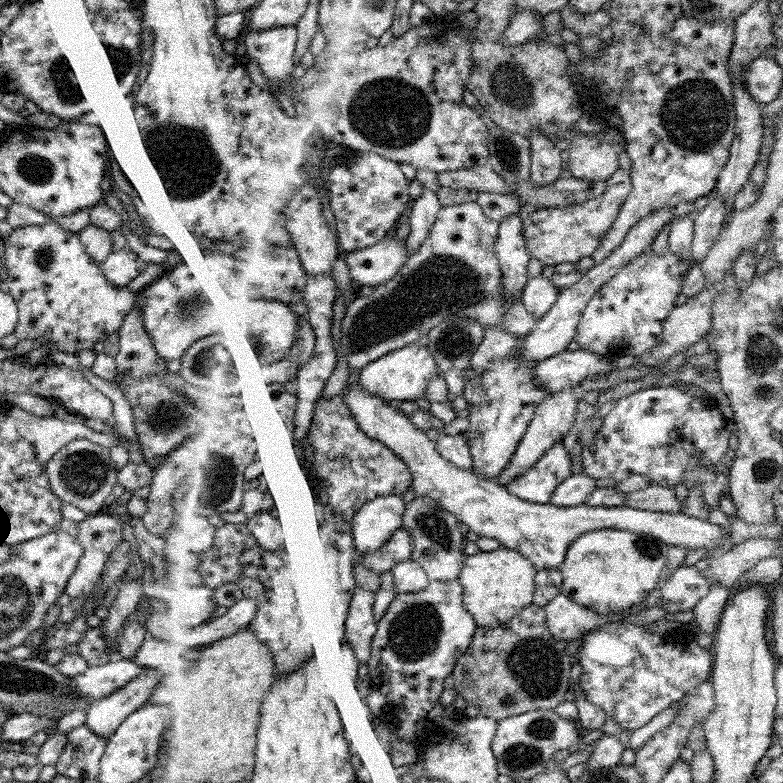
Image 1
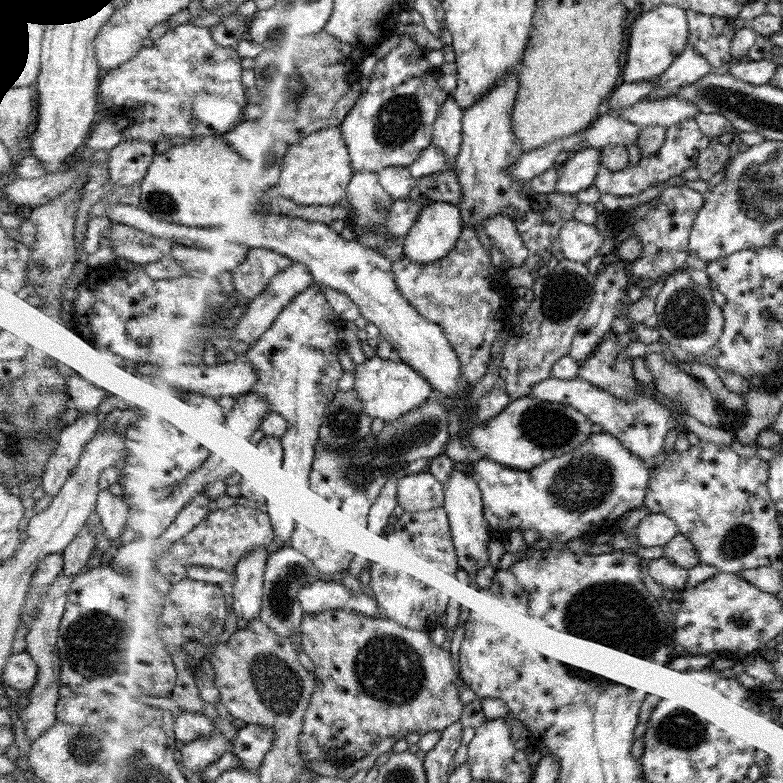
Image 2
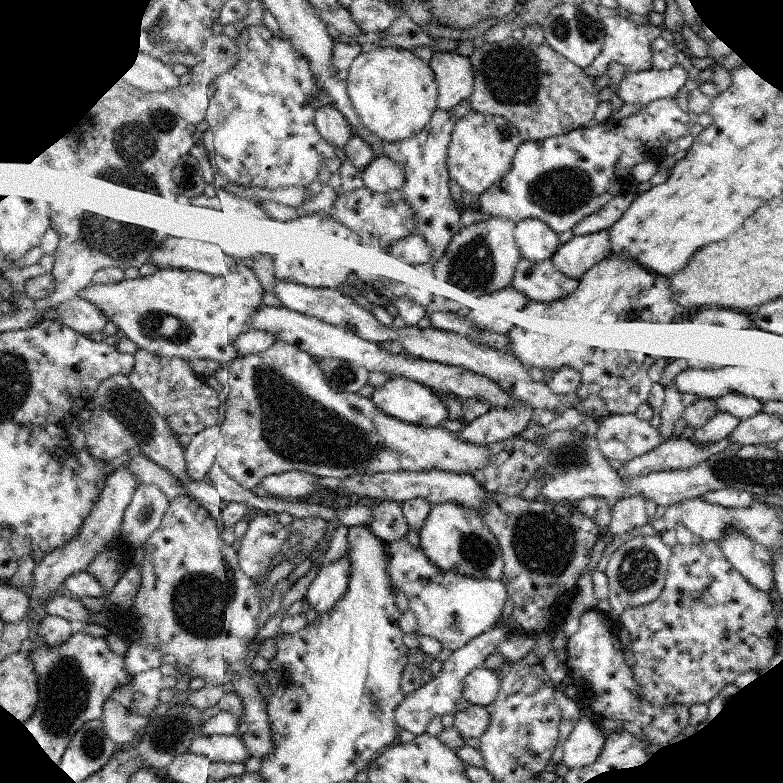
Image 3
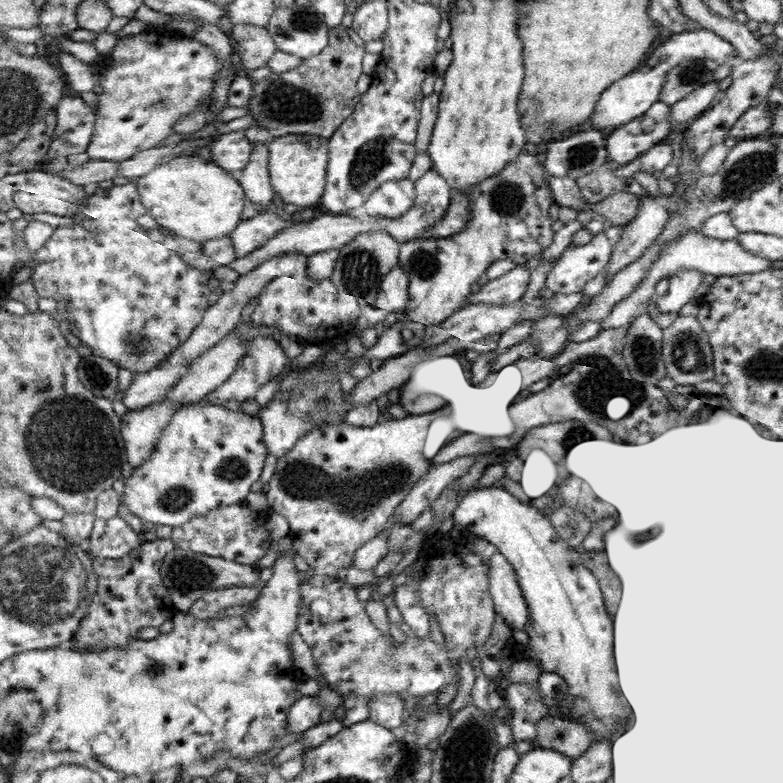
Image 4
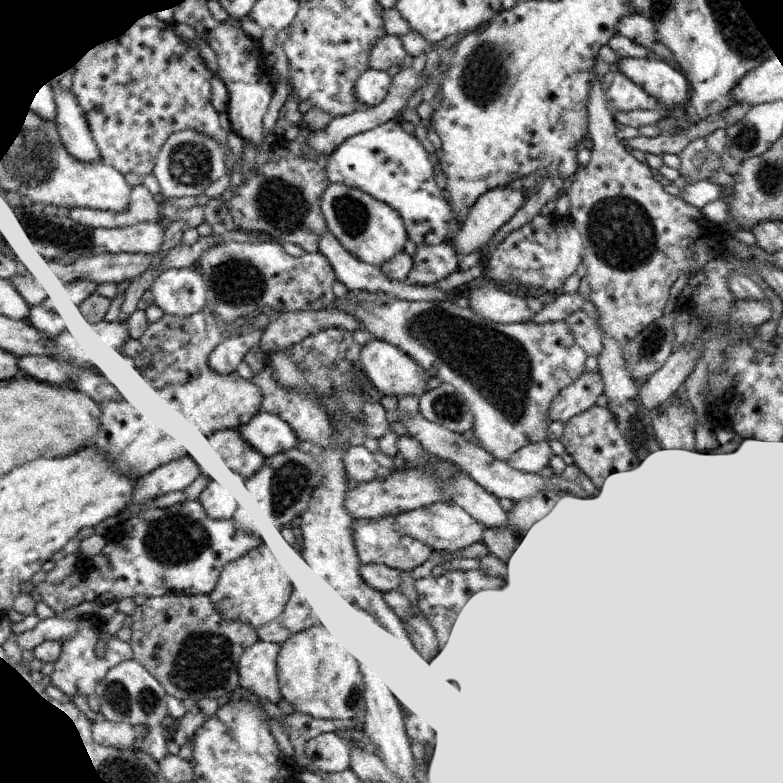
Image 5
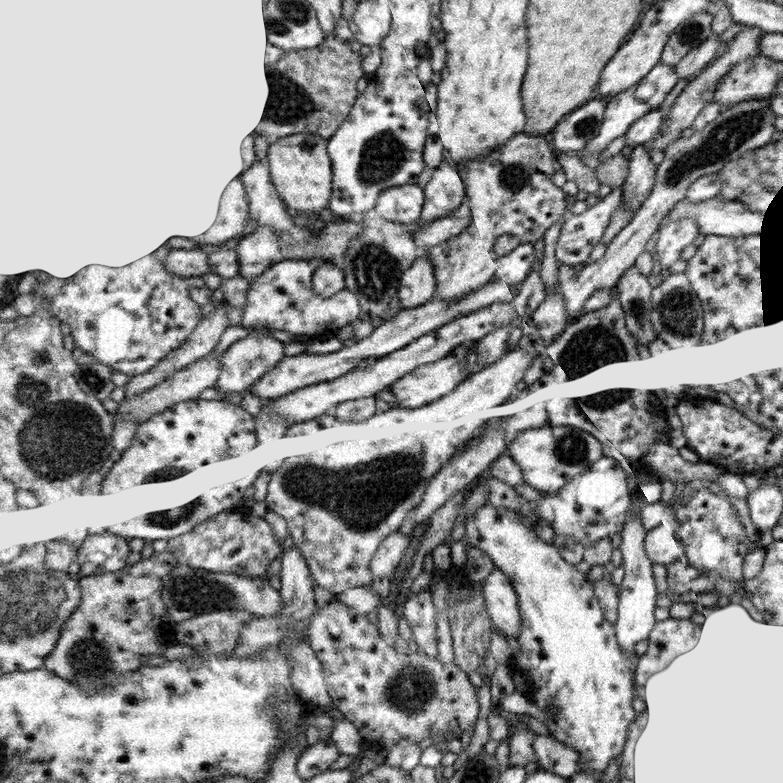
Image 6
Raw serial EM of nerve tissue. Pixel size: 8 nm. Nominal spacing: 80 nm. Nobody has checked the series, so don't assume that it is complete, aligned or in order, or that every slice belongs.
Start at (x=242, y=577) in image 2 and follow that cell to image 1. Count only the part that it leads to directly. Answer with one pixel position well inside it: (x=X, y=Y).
(x=545, y=162)

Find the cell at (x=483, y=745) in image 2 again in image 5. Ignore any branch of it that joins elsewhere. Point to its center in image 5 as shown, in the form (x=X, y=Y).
(x=624, y=93)

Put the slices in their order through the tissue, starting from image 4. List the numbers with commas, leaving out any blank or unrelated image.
4, 6, 3, 5, 1, 2

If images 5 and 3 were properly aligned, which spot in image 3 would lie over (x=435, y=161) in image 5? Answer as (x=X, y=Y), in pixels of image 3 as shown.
(x=402, y=615)

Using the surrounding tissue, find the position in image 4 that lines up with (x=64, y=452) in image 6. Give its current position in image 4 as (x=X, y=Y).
(x=77, y=457)

